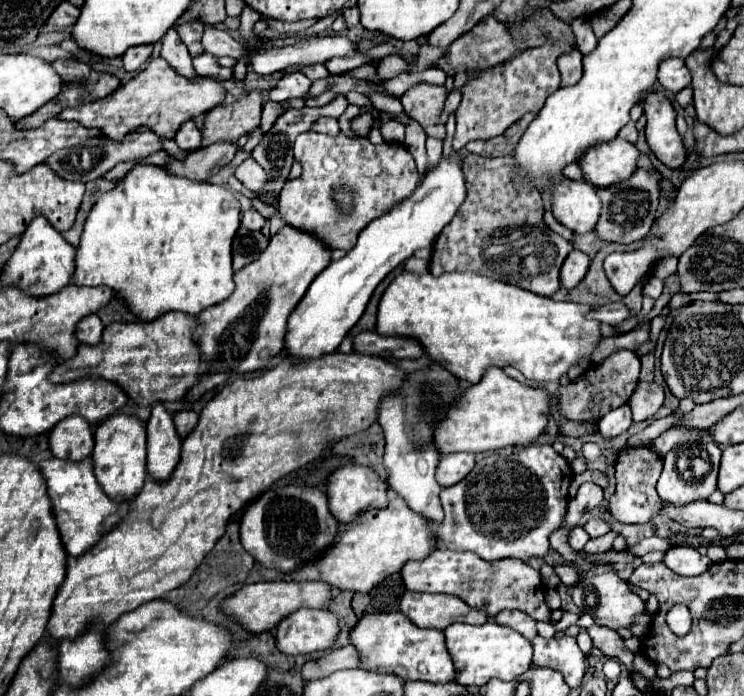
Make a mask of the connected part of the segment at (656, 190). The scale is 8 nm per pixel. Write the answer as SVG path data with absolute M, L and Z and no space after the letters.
M636 169L630 179L612 187L598 189L596 193L602 201L600 219L594 229L596 235L602 241L618 241L630 245L644 239L654 223L654 213L660 201L660 173L656 169Z

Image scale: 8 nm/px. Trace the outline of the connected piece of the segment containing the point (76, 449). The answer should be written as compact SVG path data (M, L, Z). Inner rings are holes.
M66 417L50 431L48 447L58 459L82 461L90 457L94 449L92 427L84 417Z

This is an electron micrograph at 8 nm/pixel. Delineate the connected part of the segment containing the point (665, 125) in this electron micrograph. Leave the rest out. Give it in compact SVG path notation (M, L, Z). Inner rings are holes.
M648 93L644 103L646 141L652 153L670 169L686 161L682 137L676 131L676 111L664 93Z

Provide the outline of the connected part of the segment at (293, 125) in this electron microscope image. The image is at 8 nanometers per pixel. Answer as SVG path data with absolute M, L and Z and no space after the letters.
M338 94L336 98L329 104L323 107L304 107L304 109L292 109L292 111L286 111L274 125L272 129L262 137L262 141L254 147L252 151L252 157L262 165L262 169L268 173L268 183L260 189L260 199L266 203L266 205L272 205L270 197L278 197L284 183L288 181L288 175L290 175L290 167L292 167L292 161L294 161L294 155L292 155L292 145L294 145L294 139L304 133L304 131L310 131L310 125L314 123L320 117L333 117L338 119L346 110L349 105L345 94Z

